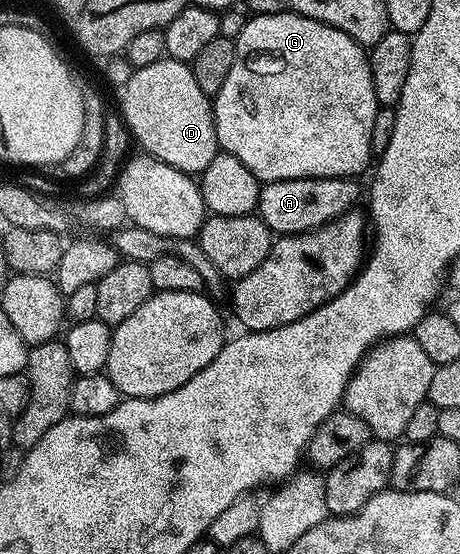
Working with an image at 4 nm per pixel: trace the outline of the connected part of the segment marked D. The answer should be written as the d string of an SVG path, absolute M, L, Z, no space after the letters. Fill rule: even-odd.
M162 58L154 65L137 67L119 92L119 114L128 125L131 138L141 143L143 150L153 155L158 161L178 169L193 177L199 176L214 161L218 153L216 142L216 118L212 116L213 100L202 89L198 89L198 81L194 81L191 66L179 63L177 59Z

